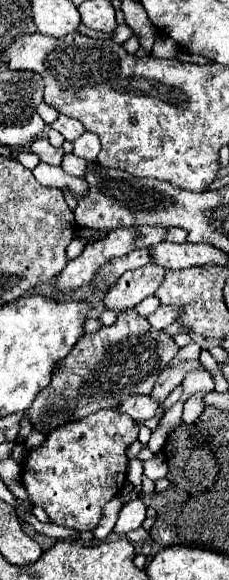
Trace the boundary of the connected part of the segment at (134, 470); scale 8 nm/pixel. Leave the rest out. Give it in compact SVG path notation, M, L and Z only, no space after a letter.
M132 459L127 468L127 481L134 484L134 490L130 493L130 501L135 500L142 489L141 478L143 476L143 461Z

